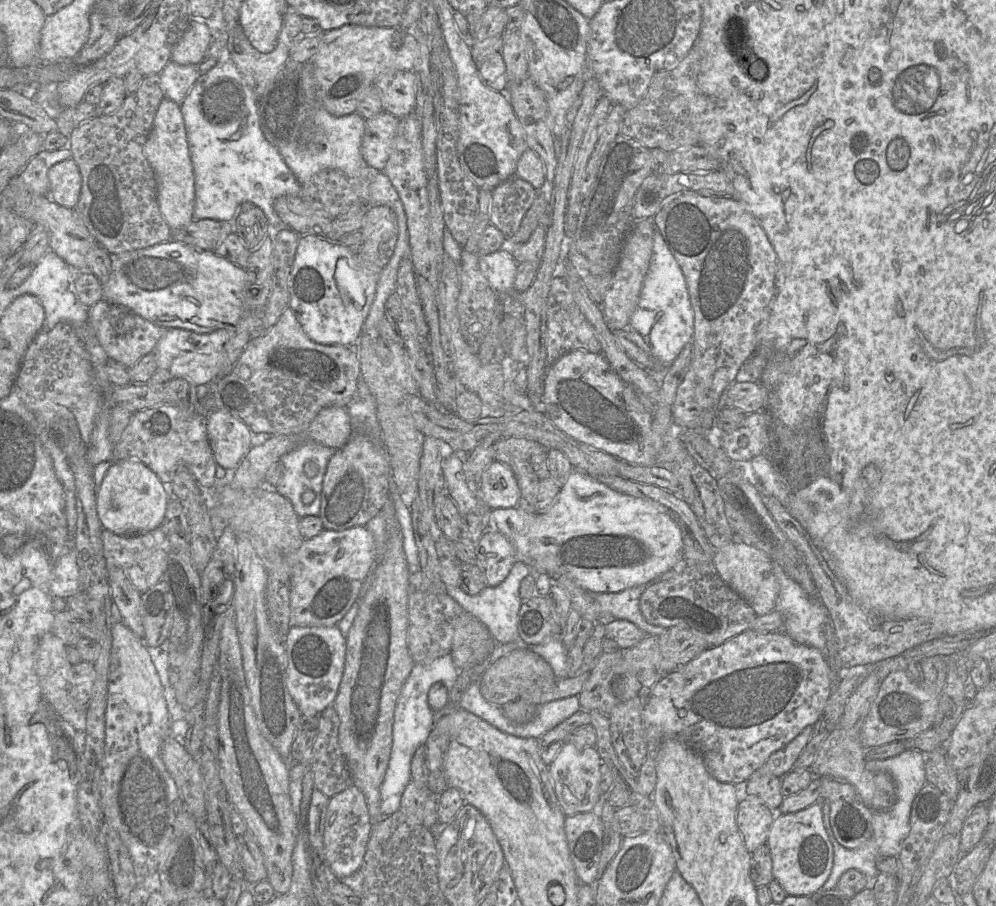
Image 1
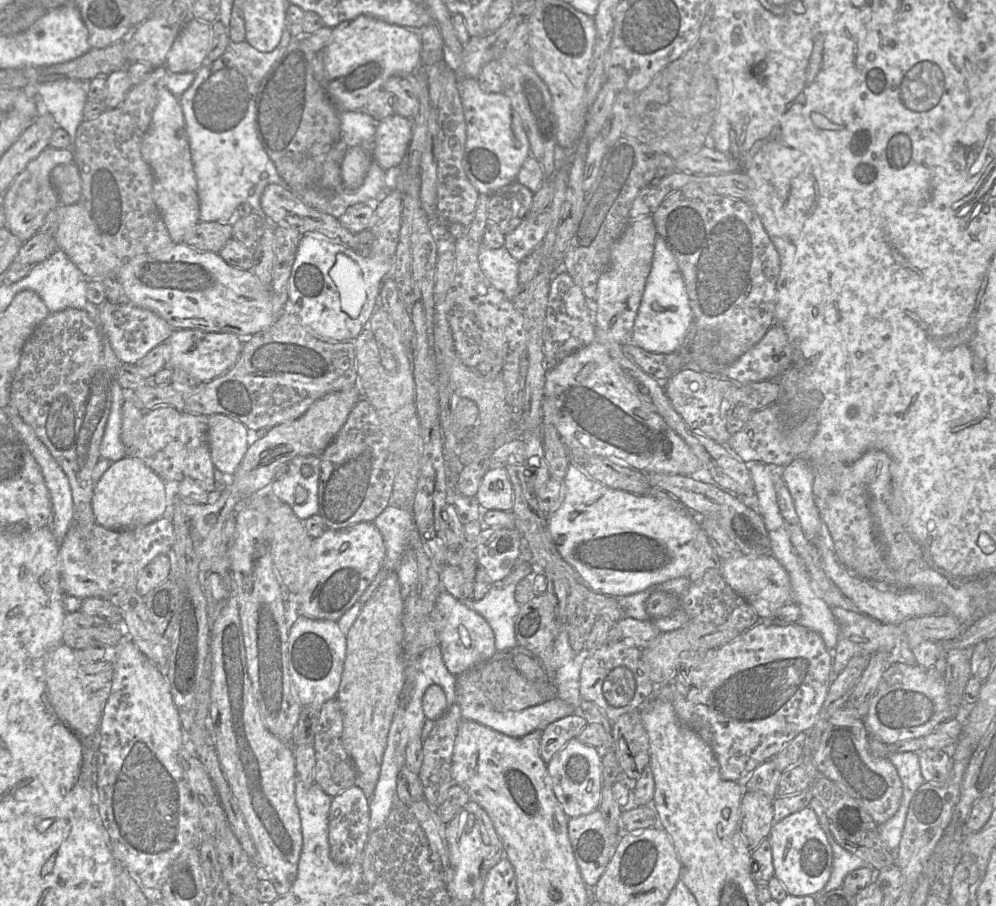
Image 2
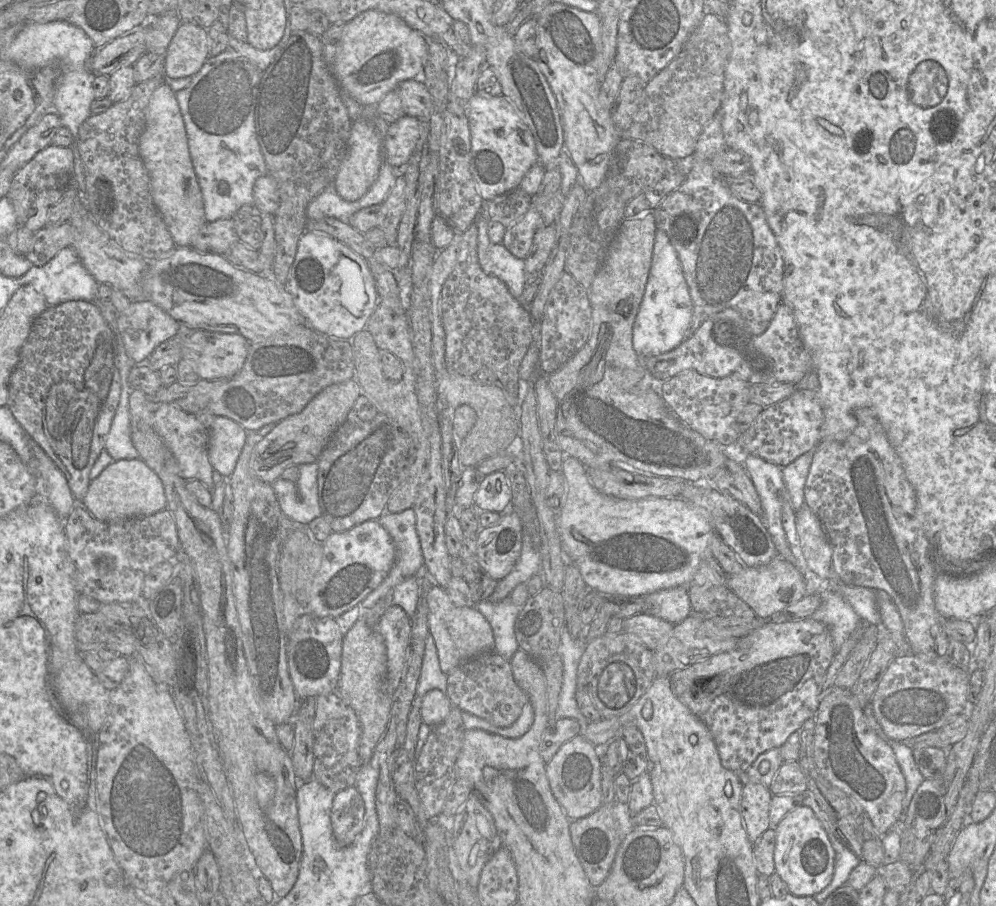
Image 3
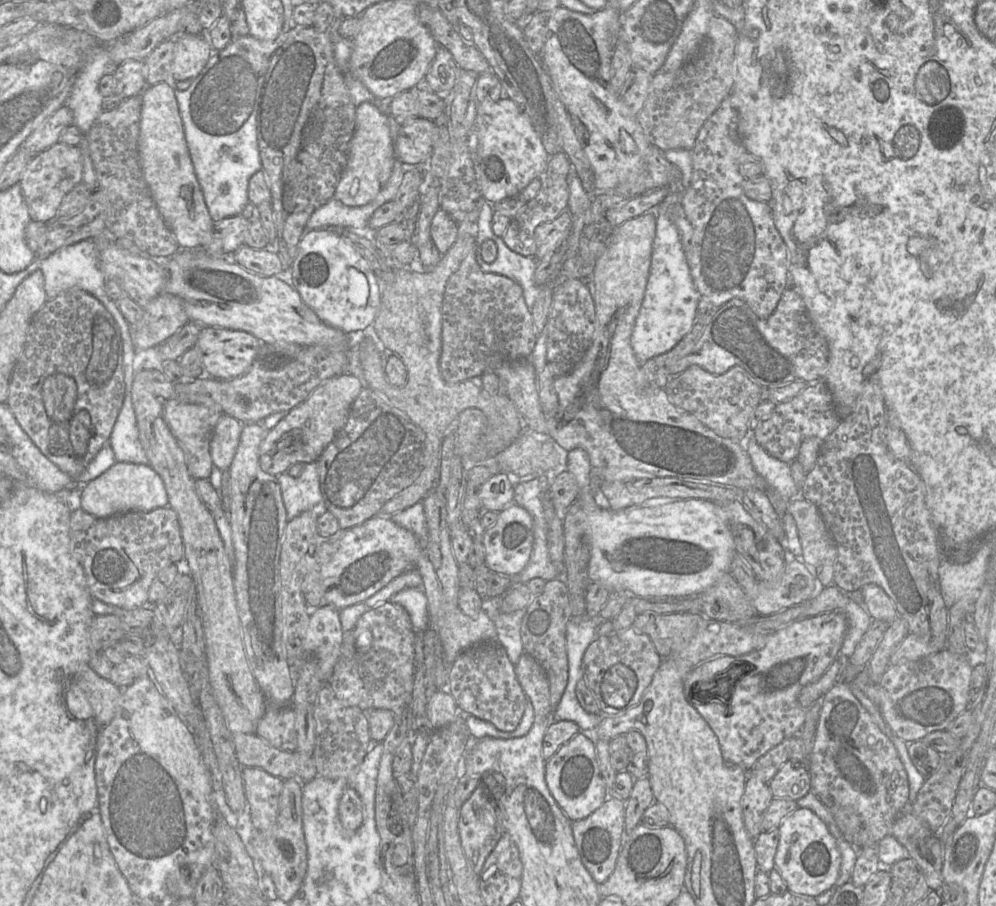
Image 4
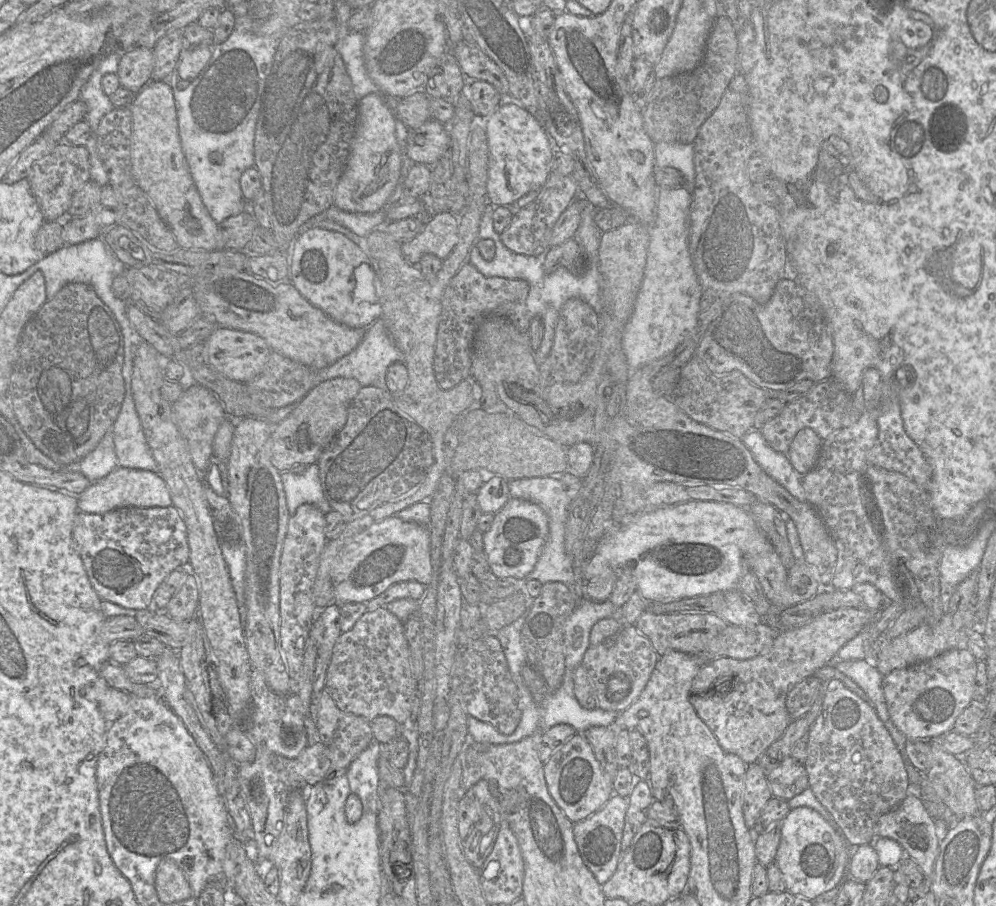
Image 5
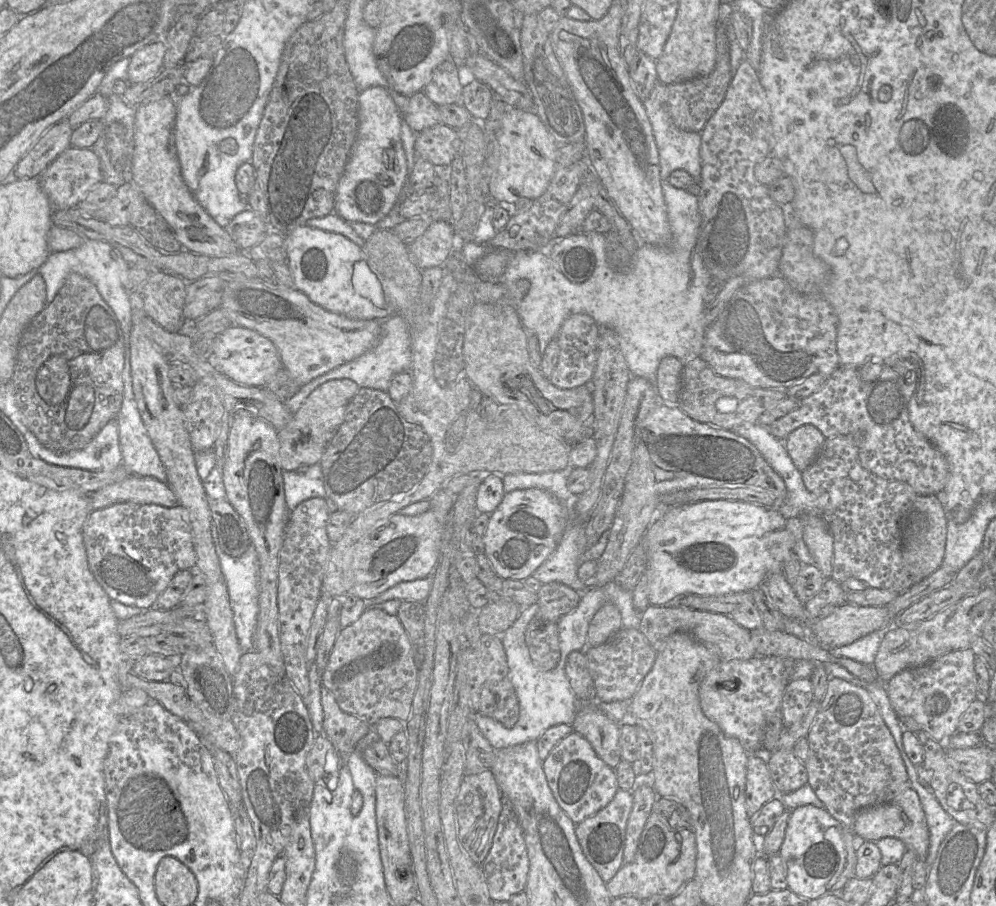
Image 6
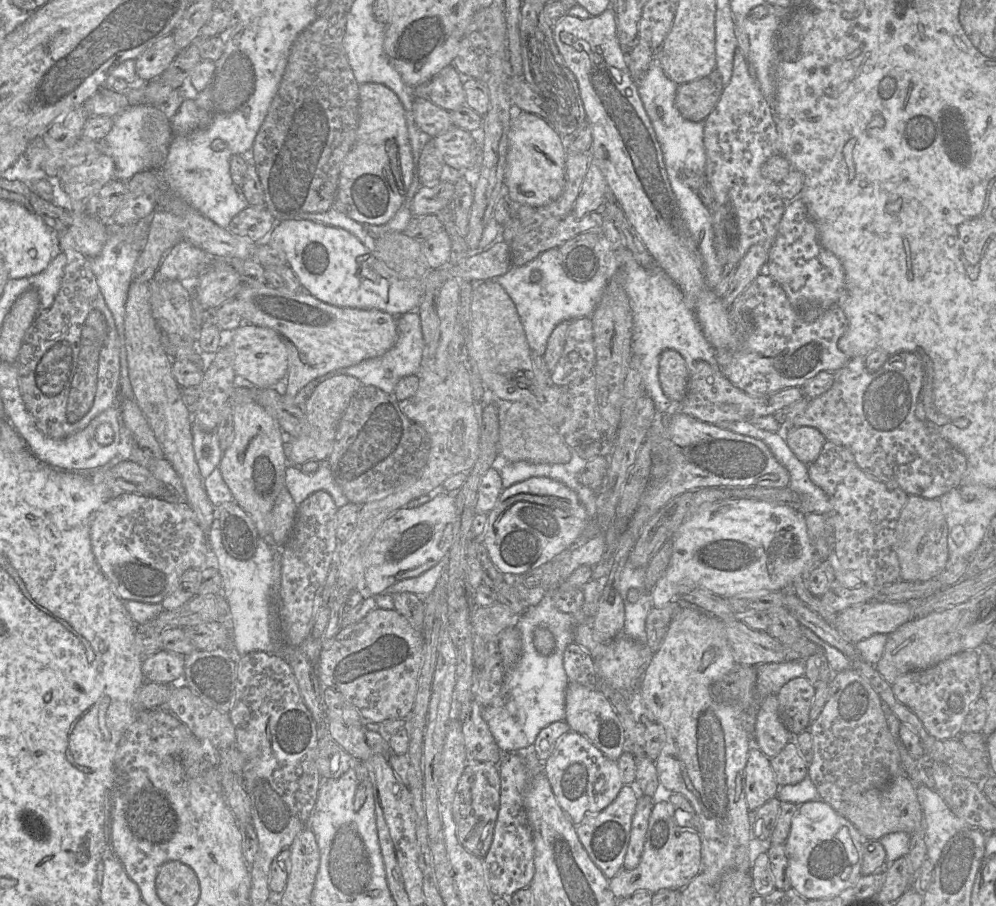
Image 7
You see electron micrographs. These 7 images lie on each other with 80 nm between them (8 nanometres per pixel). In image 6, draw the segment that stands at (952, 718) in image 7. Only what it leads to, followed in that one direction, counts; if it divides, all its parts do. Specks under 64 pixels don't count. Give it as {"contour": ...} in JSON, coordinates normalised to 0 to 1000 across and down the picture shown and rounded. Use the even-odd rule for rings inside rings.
{"contour":[[[972,714],[952,720],[927,735],[909,738],[889,755],[894,777],[903,792],[915,791],[926,806],[940,819],[948,820],[960,810],[963,794],[980,772],[981,748],[979,743],[979,721]]]}

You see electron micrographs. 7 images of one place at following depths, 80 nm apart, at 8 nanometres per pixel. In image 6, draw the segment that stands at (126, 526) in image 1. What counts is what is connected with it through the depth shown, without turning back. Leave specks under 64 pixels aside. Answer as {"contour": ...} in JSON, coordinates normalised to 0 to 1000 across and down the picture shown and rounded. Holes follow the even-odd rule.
{"contour":[[[135,523],[89,545],[89,554],[92,563],[123,554],[157,556],[165,560],[180,556],[175,542],[167,532]]]}

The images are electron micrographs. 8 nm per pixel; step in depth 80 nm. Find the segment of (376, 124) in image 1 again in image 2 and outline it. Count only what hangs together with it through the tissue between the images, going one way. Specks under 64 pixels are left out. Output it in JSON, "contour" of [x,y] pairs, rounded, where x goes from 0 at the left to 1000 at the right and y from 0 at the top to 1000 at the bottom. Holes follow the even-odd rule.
{"contour":[[[395,126],[380,134],[373,175],[387,189],[404,184],[414,153],[414,132]]]}

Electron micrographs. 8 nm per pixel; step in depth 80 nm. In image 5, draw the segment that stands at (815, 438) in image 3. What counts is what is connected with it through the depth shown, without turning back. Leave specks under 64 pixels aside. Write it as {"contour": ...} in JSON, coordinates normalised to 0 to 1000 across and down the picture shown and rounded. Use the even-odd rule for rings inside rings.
{"contour":[[[834,414],[823,422],[817,423],[816,427],[807,437],[790,445],[785,454],[780,459],[768,467],[767,470],[762,474],[762,476],[774,494],[780,499],[791,502],[790,500],[793,491],[802,475],[806,472],[816,474],[826,488],[826,486],[830,485],[839,476],[859,467],[863,458],[864,455],[861,455],[861,451],[858,449],[856,435],[852,434],[845,423]]]}

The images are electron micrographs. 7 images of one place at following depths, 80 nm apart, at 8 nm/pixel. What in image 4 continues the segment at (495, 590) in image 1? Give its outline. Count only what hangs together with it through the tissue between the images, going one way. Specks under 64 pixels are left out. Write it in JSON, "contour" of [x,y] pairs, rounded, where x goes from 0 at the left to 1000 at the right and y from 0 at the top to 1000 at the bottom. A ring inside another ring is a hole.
{"contour":[[[529,671],[514,677],[499,677],[493,684],[496,687],[499,708],[507,716],[510,727],[517,734],[527,720],[522,701],[524,683]]]}

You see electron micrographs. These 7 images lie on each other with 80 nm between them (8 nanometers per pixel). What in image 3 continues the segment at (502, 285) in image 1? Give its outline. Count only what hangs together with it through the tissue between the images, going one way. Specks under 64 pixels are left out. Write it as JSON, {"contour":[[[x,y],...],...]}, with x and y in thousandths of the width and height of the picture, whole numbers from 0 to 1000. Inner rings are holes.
{"contour":[[[487,223],[478,242],[481,291],[488,302],[502,308],[509,316],[513,326],[521,331],[529,308],[527,289],[513,280],[505,268],[495,269],[492,267],[490,262],[491,244]]]}

